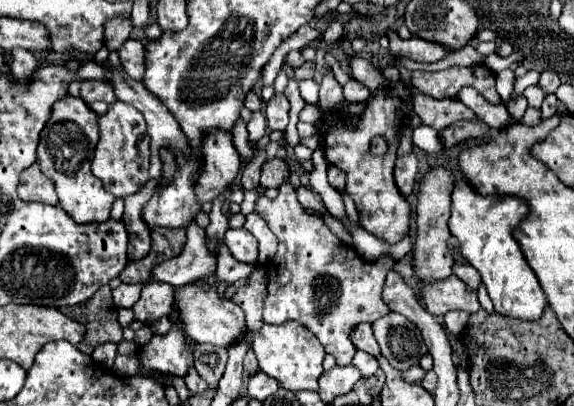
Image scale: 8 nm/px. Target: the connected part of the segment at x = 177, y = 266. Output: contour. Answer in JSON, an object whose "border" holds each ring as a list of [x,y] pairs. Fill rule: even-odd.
{"border":[[[192,220],[186,228],[188,240],[184,250],[154,268],[154,278],[170,286],[186,286],[200,282],[202,278],[216,272],[216,256],[206,248],[206,230]]]}

